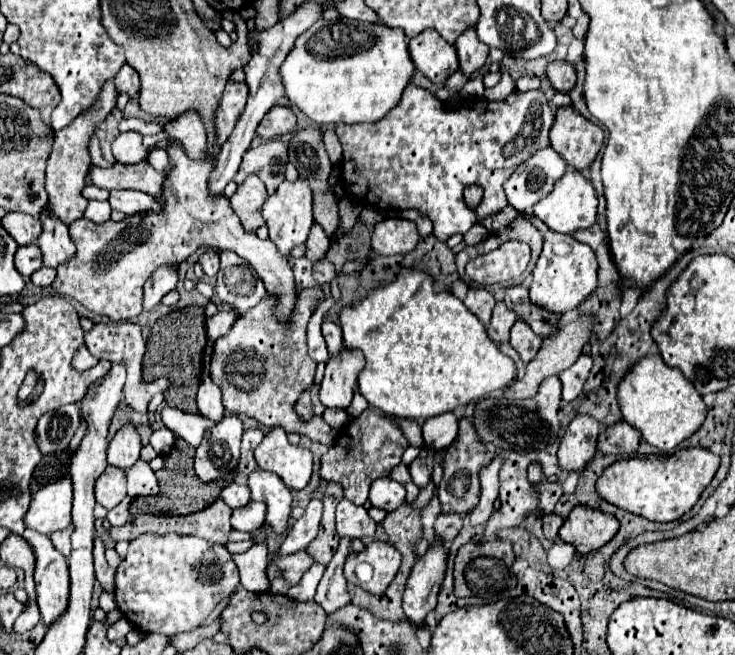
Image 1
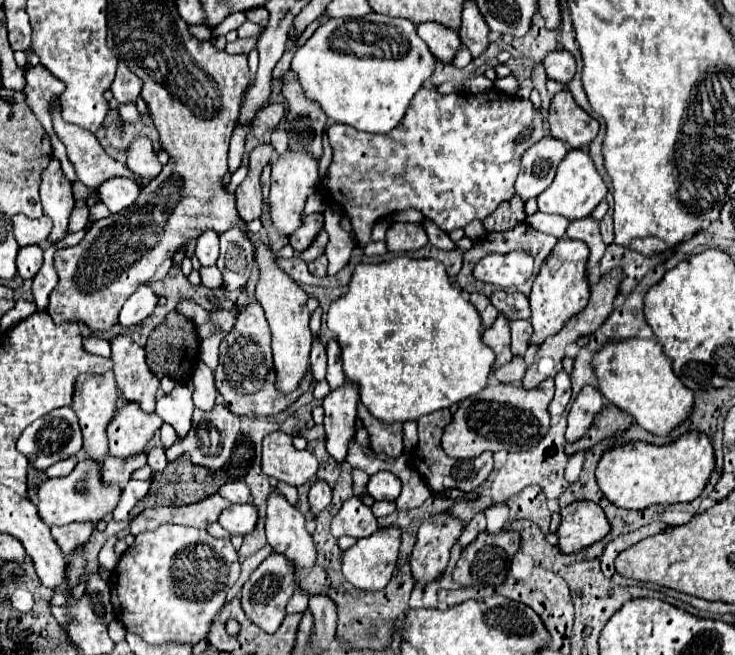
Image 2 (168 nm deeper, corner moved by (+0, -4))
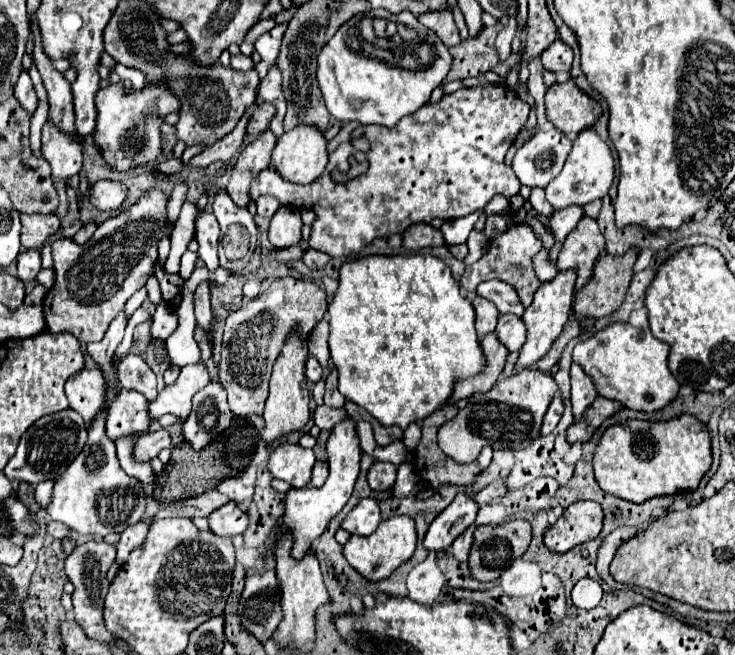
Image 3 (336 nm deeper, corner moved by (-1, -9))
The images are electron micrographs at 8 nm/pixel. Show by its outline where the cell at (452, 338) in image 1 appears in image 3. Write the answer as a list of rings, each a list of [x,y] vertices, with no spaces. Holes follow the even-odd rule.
[[[410,254],[410,256],[364,256],[360,260],[354,262],[346,262],[340,268],[340,286],[334,294],[332,304],[328,306],[328,322],[330,322],[330,354],[332,354],[332,362],[338,370],[340,382],[338,382],[338,390],[346,396],[346,400],[356,402],[358,406],[362,406],[364,410],[368,410],[380,424],[384,426],[400,426],[402,430],[412,424],[412,422],[420,422],[424,418],[428,418],[434,410],[442,408],[452,392],[454,392],[454,384],[458,380],[466,380],[472,378],[480,372],[484,372],[484,352],[480,348],[480,340],[476,336],[476,328],[474,328],[474,308],[472,304],[460,294],[460,286],[458,282],[452,278],[450,268],[434,258],[434,256],[426,256],[426,254]]]

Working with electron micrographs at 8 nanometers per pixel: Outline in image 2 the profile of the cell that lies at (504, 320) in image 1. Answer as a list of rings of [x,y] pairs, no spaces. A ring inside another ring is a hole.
[[[499,315],[497,321],[483,333],[483,343],[489,345],[493,349],[493,353],[497,355],[495,363],[493,363],[493,371],[497,371],[501,365],[505,365],[513,359],[513,353],[509,349],[509,335],[511,333],[507,329],[507,319],[503,315]]]

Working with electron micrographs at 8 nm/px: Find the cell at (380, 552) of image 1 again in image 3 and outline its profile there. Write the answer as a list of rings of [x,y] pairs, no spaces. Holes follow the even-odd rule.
[[[392,516],[384,520],[378,530],[366,538],[352,536],[344,546],[344,556],[348,564],[366,580],[378,582],[388,578],[402,562],[406,562],[416,548],[416,528],[410,516]]]

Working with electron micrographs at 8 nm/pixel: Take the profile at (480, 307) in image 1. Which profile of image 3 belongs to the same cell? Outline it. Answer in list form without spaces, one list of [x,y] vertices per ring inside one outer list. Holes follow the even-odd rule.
[[[476,296],[476,298],[472,300],[472,306],[474,306],[474,310],[476,310],[476,332],[478,332],[478,336],[482,338],[482,336],[494,332],[496,320],[498,320],[498,316],[500,316],[498,308],[496,308],[492,302],[488,302],[488,300],[480,298],[480,296]]]

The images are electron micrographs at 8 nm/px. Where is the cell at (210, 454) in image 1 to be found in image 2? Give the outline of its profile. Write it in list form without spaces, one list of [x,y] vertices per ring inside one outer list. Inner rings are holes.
[[[217,403],[211,411],[199,411],[195,407],[195,413],[193,413],[193,425],[191,425],[191,431],[187,433],[187,437],[183,439],[177,439],[169,449],[167,449],[167,457],[169,461],[175,459],[175,451],[185,451],[191,455],[191,461],[193,463],[199,463],[199,465],[205,465],[209,469],[219,469],[223,467],[223,463],[229,459],[231,455],[231,449],[235,445],[235,439],[241,431],[239,427],[239,417],[233,415],[223,403]]]

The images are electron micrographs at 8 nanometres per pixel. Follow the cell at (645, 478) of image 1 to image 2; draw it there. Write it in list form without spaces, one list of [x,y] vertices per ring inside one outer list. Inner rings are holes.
[[[689,431],[665,445],[645,441],[623,443],[607,449],[595,469],[595,479],[611,503],[623,509],[645,509],[661,503],[687,503],[701,495],[715,469],[711,439],[705,433]]]

